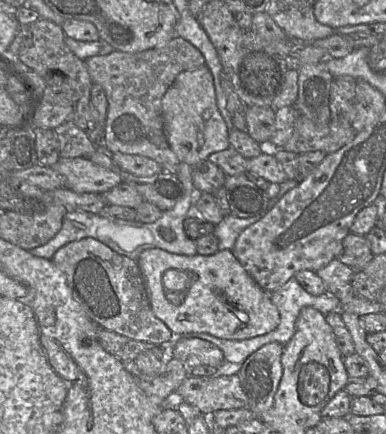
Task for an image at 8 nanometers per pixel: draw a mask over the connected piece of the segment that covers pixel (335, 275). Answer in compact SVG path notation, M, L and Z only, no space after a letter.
M337 258L316 273L323 280L326 293L338 298L341 305L347 304L354 297L351 282L355 270Z

